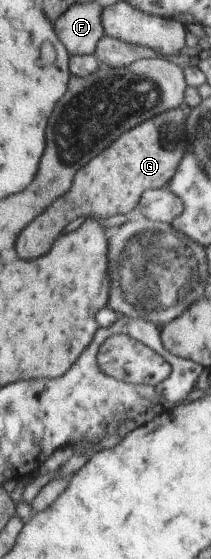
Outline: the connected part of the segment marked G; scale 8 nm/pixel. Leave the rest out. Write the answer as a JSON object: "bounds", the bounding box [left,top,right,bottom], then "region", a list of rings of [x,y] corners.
{"bounds":[16,106,191,260],"region":[[[185,106],[165,112],[163,118],[151,118],[135,130],[123,134],[111,148],[106,148],[103,154],[91,160],[87,168],[82,167],[75,175],[71,190],[55,200],[18,236],[16,246],[19,256],[31,260],[47,254],[63,230],[79,216],[86,219],[89,216],[130,216],[139,209],[140,200],[146,191],[167,186],[177,174],[179,165],[191,146],[188,118],[189,110]]]}

